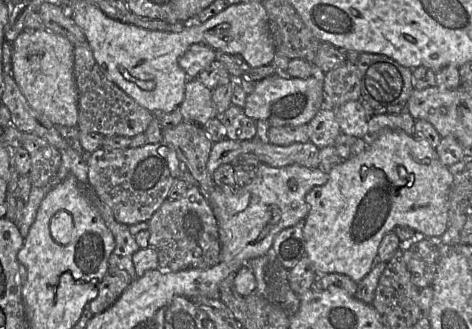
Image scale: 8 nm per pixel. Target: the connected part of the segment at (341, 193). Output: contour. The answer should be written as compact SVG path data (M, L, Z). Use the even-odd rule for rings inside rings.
M400 131L381 132L372 139L364 152L336 165L328 173L328 176L328 181L324 185L312 188L306 195L309 210L304 219L304 245L305 253L314 266L316 276L317 274L339 273L349 276L358 283L370 272L374 263L378 260L378 247L382 238L386 233L394 231L395 227L408 226L416 232L424 234L427 238L439 238L449 226L449 196L454 186L453 176L449 167L439 159L435 148L426 141L418 140L413 135L407 135Z

